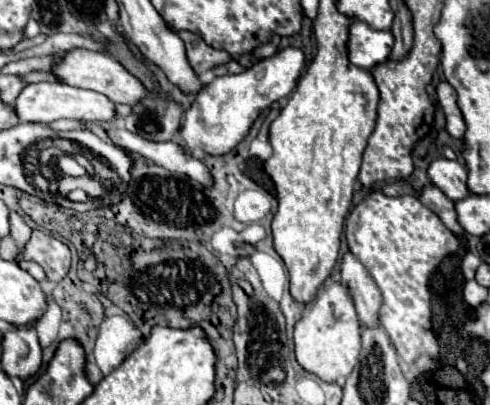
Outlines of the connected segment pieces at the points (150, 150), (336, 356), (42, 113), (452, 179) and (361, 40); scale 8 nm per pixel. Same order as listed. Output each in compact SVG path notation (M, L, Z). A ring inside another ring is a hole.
M107 127L109 137L113 139L115 145L121 145L129 151L135 151L137 155L149 159L155 165L161 165L169 171L177 171L187 175L193 181L199 181L203 187L213 187L213 177L205 163L197 159L193 153L189 153L179 141L165 141L165 143L155 143L147 141L135 133L129 133L123 127Z
M329 281L317 299L307 307L303 317L295 323L293 331L295 341L295 355L299 365L305 371L315 373L323 381L339 381L347 377L353 367L359 363L361 351L361 321L355 311L355 301L349 295L347 285L341 281Z
M31 83L27 85L21 95L15 101L15 109L21 121L31 121L31 123L51 123L55 119L79 119L79 121L93 121L93 123L109 123L117 119L117 107L115 103L89 89L81 87L71 87L65 83Z
M445 157L433 161L431 167L429 167L429 179L451 201L461 201L469 195L467 171L459 161L449 161Z
M353 21L349 31L349 61L363 69L373 69L389 59L393 47L391 31L371 29L365 21Z

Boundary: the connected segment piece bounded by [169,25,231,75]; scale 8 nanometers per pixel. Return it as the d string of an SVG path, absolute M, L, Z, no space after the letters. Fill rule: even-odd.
M169 25L169 29L183 39L185 49L187 49L187 57L189 57L189 63L193 65L193 69L195 69L199 75L205 73L205 71L209 71L209 69L213 69L213 65L221 65L221 63L231 61L229 53L205 45L205 41L201 41L199 35L195 35L195 33L191 33L191 31L177 31L177 29L171 27L171 25Z

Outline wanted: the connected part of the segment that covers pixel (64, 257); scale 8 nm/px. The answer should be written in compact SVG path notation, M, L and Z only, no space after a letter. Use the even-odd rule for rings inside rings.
M35 229L25 247L25 259L39 263L43 267L43 271L47 273L47 279L57 283L69 271L71 251L63 241Z

